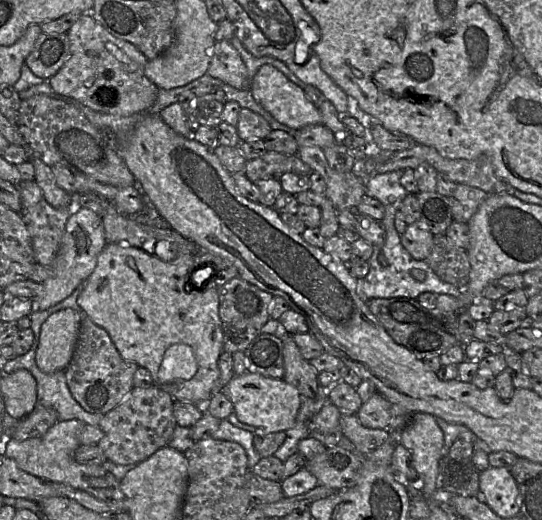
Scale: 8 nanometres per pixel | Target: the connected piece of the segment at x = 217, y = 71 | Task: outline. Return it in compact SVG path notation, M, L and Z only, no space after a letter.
M228 40L215 43L207 75L238 90L250 88L252 80L239 52Z

